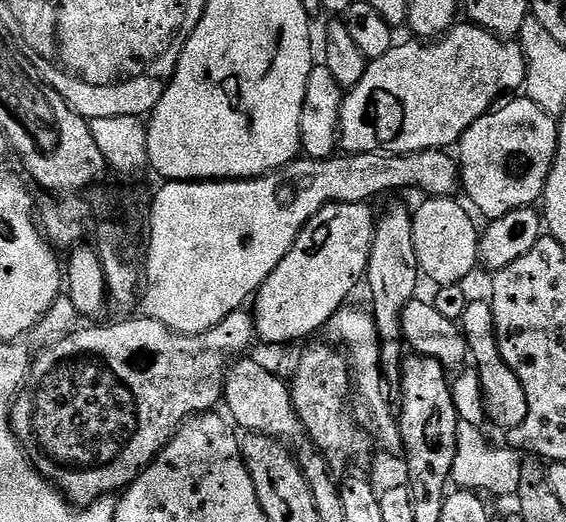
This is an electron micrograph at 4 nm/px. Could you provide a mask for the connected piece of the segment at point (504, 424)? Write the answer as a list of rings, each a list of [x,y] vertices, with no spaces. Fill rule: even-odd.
[[[471,299],[462,315],[460,327],[471,361],[475,362],[473,362],[474,369],[479,374],[487,423],[490,426],[496,426],[501,432],[507,432],[520,426],[528,414],[528,398],[526,398],[523,382],[504,362],[500,354],[498,336],[495,334],[495,318],[489,301]]]

